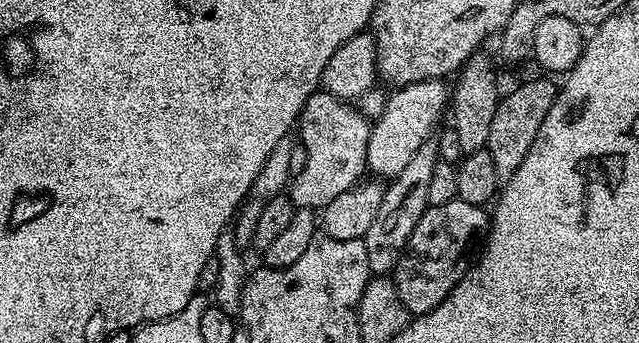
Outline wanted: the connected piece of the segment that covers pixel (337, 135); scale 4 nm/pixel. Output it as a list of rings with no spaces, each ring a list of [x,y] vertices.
[[[321,90],[310,95],[296,125],[296,136],[308,154],[308,162],[304,162],[304,171],[293,176],[288,185],[288,195],[295,209],[326,208],[328,202],[340,198],[344,190],[363,179],[371,127],[371,121],[353,103]]]

